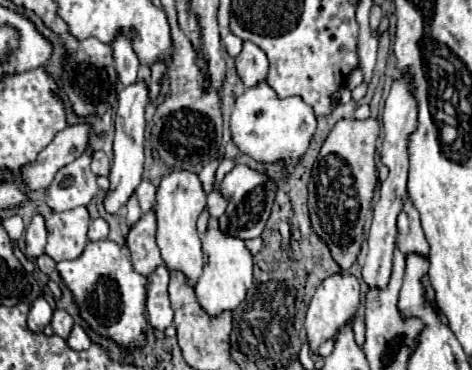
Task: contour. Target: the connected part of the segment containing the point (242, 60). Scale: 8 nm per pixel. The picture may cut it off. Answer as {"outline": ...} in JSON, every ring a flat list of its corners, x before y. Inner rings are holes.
{"outline":[[244,41,244,47,236,57,236,71,246,87,264,81,268,75,266,53,258,45,252,45,252,41]]}

